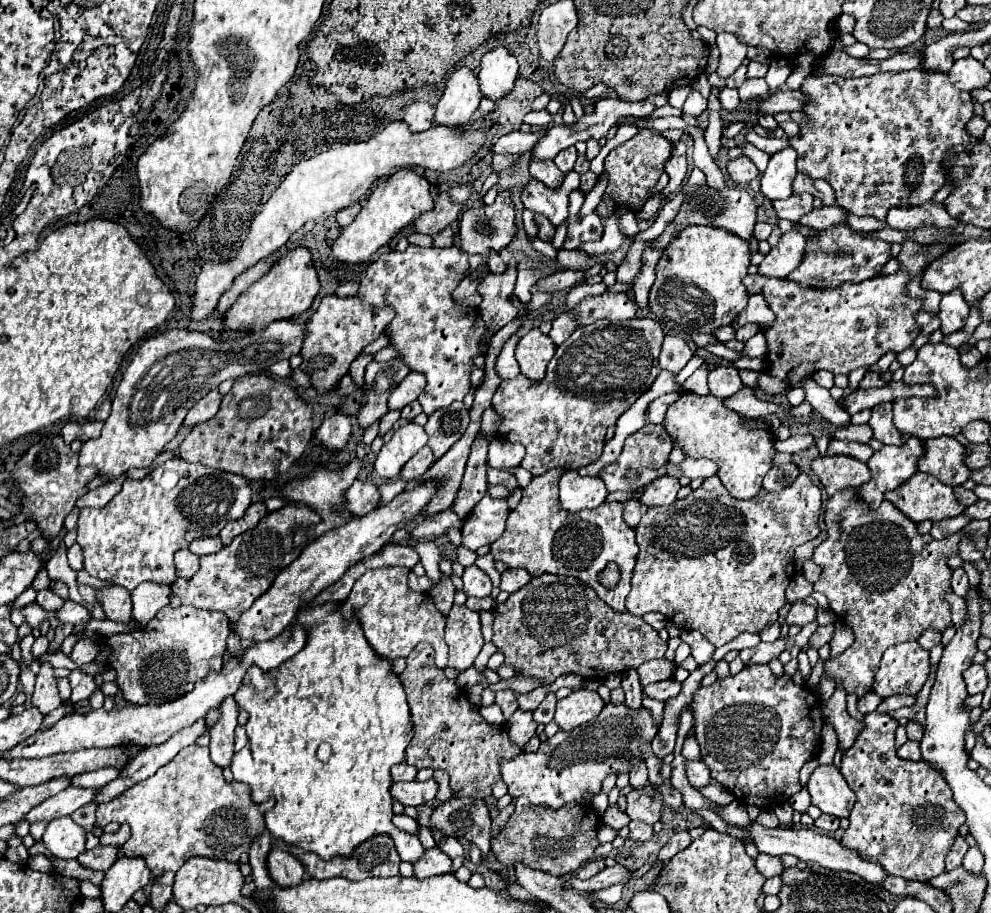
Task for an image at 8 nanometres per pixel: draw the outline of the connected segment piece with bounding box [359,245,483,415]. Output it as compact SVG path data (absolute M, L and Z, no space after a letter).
M409 245L403 253L391 251L381 255L367 267L361 279L359 297L365 303L389 303L395 307L395 319L385 333L409 369L425 373L427 385L419 395L419 403L427 415L449 407L453 401L463 401L471 389L469 375L473 355L479 355L483 319L479 319L479 311L461 309L451 299L451 291L461 283L467 267L467 257L457 247L423 249Z

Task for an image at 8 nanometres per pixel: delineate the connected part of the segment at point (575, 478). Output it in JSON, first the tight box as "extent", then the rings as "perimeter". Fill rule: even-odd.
{"extent":[559,471,607,511],"perimeter":[[[565,471],[559,479],[559,501],[567,511],[595,509],[607,497],[599,477],[581,477],[577,471]]]}

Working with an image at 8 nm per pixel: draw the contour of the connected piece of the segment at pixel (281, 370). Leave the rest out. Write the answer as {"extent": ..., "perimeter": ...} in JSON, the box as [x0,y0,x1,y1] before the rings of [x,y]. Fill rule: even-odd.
{"extent":[267,361,291,379],"perimeter":[[[277,361],[271,367],[267,367],[267,371],[271,375],[275,375],[275,377],[281,377],[281,379],[289,379],[291,377],[291,367],[289,367],[287,361]]]}

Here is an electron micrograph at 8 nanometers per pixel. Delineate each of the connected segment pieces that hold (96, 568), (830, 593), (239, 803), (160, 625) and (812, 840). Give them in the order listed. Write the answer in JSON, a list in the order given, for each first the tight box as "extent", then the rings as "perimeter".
[{"extent":[77,457,251,591],"perimeter":[[[173,457],[171,461],[159,465],[153,473],[149,473],[147,477],[143,479],[127,479],[123,483],[123,489],[121,493],[117,493],[103,509],[81,509],[79,513],[79,521],[77,521],[77,543],[83,547],[83,555],[85,555],[85,571],[91,575],[91,577],[97,577],[101,581],[109,581],[109,583],[115,583],[115,585],[121,585],[129,591],[133,591],[139,583],[143,581],[153,581],[153,583],[161,583],[161,585],[171,585],[175,581],[175,565],[173,565],[173,555],[177,549],[181,547],[189,547],[189,543],[197,537],[215,537],[219,535],[219,531],[229,523],[229,521],[235,521],[239,519],[247,507],[251,505],[251,487],[247,483],[247,479],[243,475],[235,475],[235,473],[225,473],[225,471],[215,471],[211,467],[203,467],[201,463],[187,463],[179,457]]]},{"extent":[813,489,959,697],"perimeter":[[[843,489],[827,501],[825,525],[829,537],[815,547],[813,553],[813,561],[823,569],[821,579],[813,587],[829,599],[831,611],[843,617],[855,633],[855,643],[847,653],[825,661],[825,673],[837,683],[843,683],[847,693],[863,697],[871,691],[871,679],[875,677],[875,667],[879,667],[879,655],[883,655],[887,647],[915,641],[925,629],[943,631],[951,625],[949,603],[943,601],[943,593],[951,589],[951,569],[947,559],[957,553],[959,535],[949,535],[941,541],[933,539],[929,533],[921,535],[917,525],[901,515],[893,503],[883,501],[879,509],[871,511],[865,503],[855,499],[855,491],[857,489]]]},{"extent":[95,743,273,877],"perimeter":[[[193,743],[149,779],[133,785],[117,799],[97,805],[95,825],[101,827],[101,823],[111,821],[127,823],[131,837],[123,845],[123,853],[145,859],[153,877],[157,877],[163,871],[179,871],[195,855],[237,863],[241,853],[249,851],[251,841],[265,831],[263,813],[273,805],[273,799],[261,805],[251,803],[247,785],[237,781],[227,783],[221,767],[211,763],[207,747]]]},{"extent":[99,605,229,705],"perimeter":[[[165,605],[147,625],[129,633],[101,637],[99,643],[111,647],[107,667],[117,671],[115,683],[123,699],[135,705],[161,705],[189,693],[195,681],[223,667],[229,633],[229,619],[223,613],[201,611],[187,605]]]},{"extent":[695,809,887,885],"perimeter":[[[697,809],[695,811],[705,823],[707,827],[719,831],[719,833],[727,833],[727,835],[733,835],[737,839],[741,839],[743,843],[753,843],[759,853],[767,853],[767,855],[775,855],[775,857],[781,857],[781,855],[793,855],[801,861],[811,861],[811,863],[819,863],[821,867],[827,867],[827,869],[833,869],[833,871],[847,871],[847,873],[855,873],[859,877],[863,877],[865,881],[869,883],[875,883],[879,885],[887,873],[875,865],[875,863],[867,863],[863,859],[859,859],[859,853],[857,851],[851,851],[847,847],[843,847],[839,841],[835,841],[833,837],[829,835],[819,835],[817,831],[813,829],[769,829],[769,827],[763,827],[759,825],[757,821],[751,821],[749,825],[745,827],[737,827],[737,825],[729,825],[715,809]]]}]

